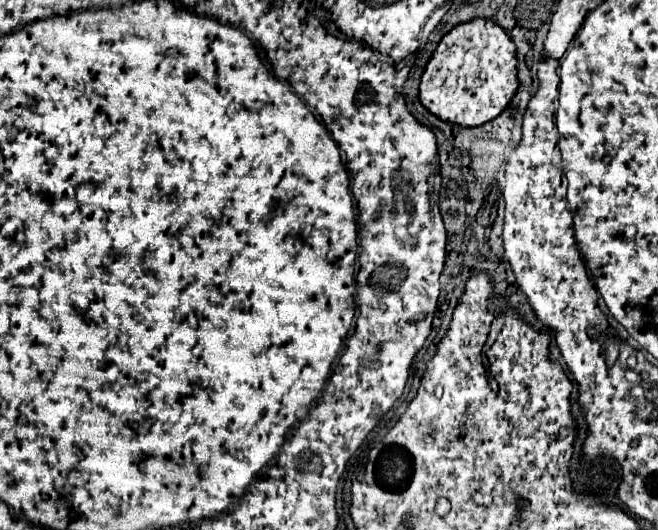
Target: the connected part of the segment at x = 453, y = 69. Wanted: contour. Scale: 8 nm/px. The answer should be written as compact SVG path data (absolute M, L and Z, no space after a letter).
M474 18L458 24L440 40L422 74L420 102L446 122L480 126L512 102L518 84L518 56L510 34L492 18Z

